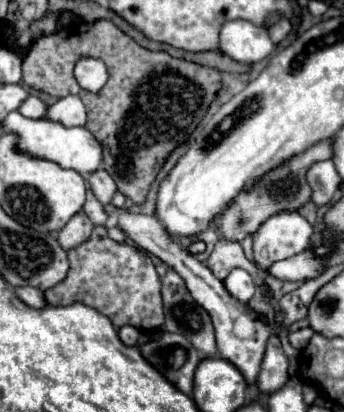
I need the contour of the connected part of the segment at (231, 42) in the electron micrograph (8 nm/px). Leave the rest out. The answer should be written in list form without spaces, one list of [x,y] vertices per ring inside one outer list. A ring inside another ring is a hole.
[[[232,20],[220,30],[220,50],[236,62],[254,64],[268,58],[274,44],[266,28],[256,28],[246,20]]]

